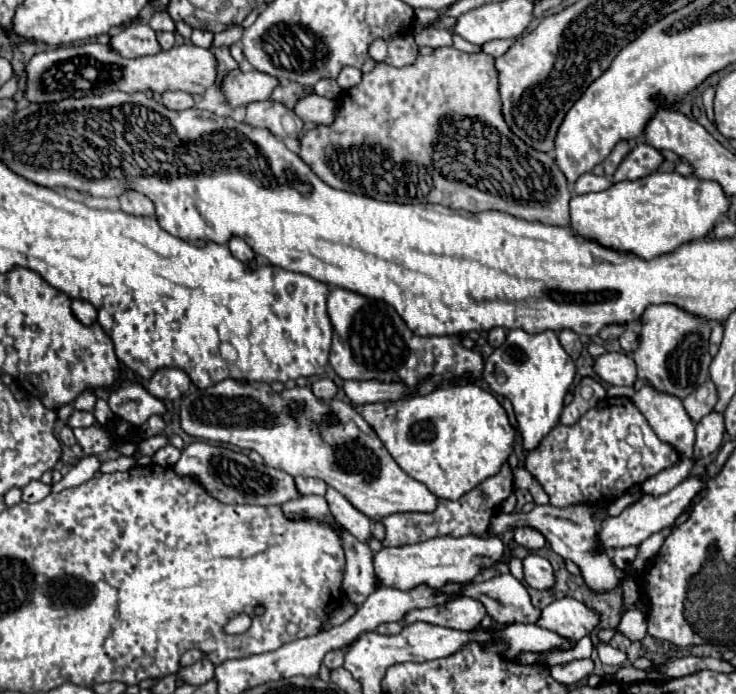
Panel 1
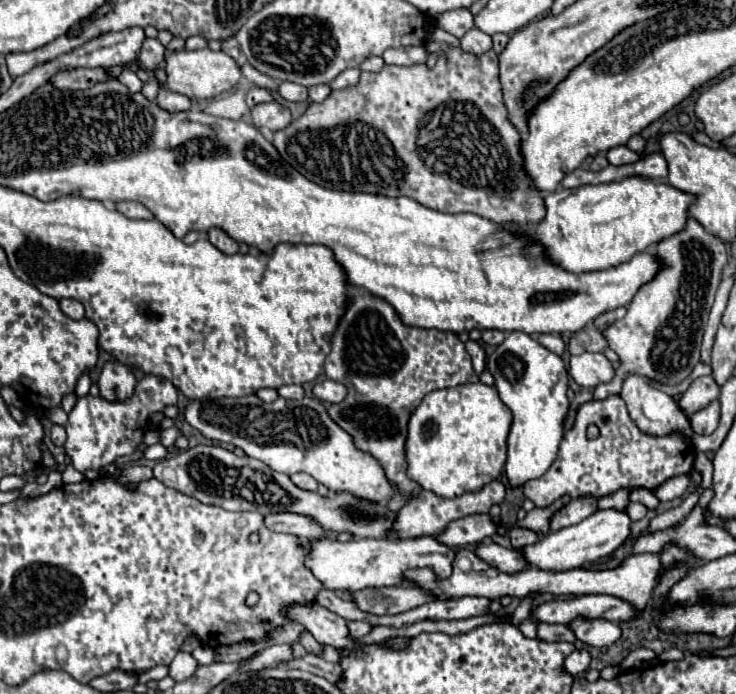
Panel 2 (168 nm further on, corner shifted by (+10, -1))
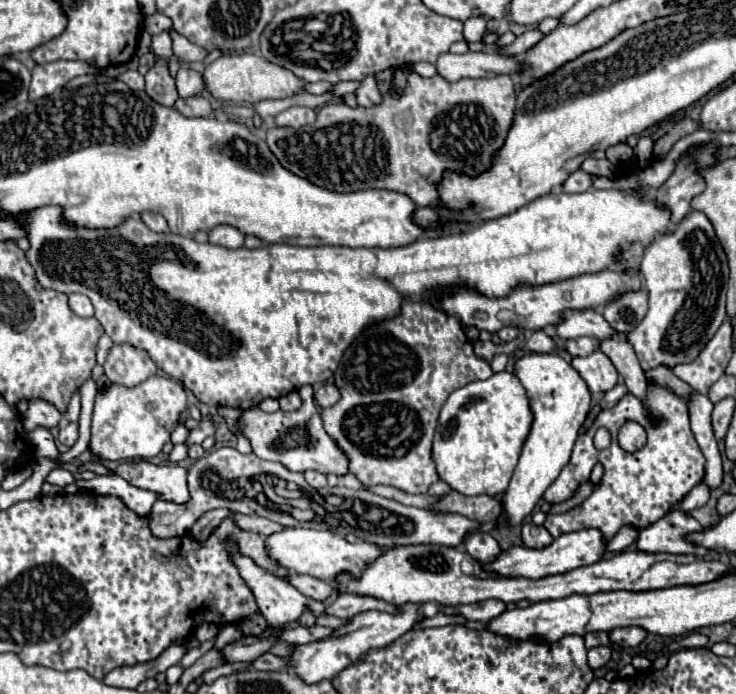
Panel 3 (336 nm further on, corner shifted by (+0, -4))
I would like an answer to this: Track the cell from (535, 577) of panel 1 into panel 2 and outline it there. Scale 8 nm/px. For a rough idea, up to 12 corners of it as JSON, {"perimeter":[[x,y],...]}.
{"perimeter":[[481,541],[477,557],[505,573],[527,569],[517,549]]}

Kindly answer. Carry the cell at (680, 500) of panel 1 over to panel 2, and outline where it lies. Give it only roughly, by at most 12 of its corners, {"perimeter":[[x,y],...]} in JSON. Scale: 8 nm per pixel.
{"perimeter":[[597,511],[521,549],[565,571],[611,555],[629,537],[625,511]]}

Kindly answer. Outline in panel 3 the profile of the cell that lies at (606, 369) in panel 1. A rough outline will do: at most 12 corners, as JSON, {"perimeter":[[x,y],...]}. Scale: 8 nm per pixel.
{"perimeter":[[603,352],[571,364],[591,392],[617,384],[617,368]]}

